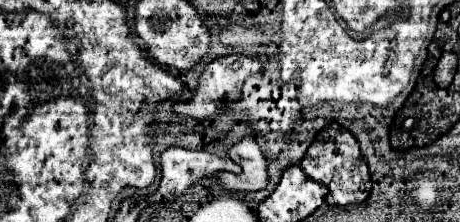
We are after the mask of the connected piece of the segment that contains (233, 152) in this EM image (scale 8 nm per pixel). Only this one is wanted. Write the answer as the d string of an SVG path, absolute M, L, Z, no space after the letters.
M245 136L243 140L235 142L229 150L227 156L237 162L243 172L241 174L233 174L233 172L221 172L215 174L215 178L219 180L219 184L227 190L247 190L247 192L255 192L267 186L267 164L265 164L265 156L261 154L257 142L249 136Z

